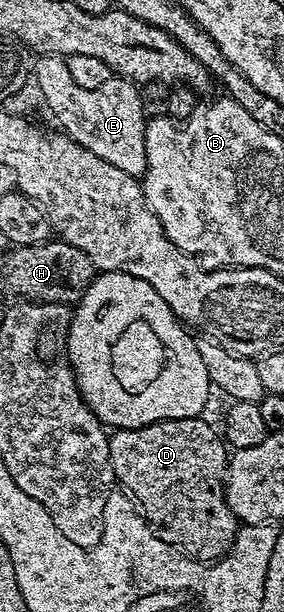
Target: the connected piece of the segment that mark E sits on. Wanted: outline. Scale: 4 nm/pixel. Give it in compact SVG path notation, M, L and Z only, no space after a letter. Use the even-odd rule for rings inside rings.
M40 55L33 64L33 84L39 87L51 116L58 127L72 140L85 146L97 158L105 158L117 170L139 178L147 170L145 150L145 130L147 120L141 110L139 88L130 80L113 78L97 90L84 90L73 82L69 75L69 66L62 56Z

